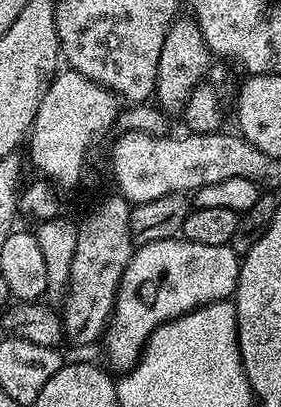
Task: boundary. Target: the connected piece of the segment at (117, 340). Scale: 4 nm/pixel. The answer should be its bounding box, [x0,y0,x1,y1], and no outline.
[103,235,241,371]

